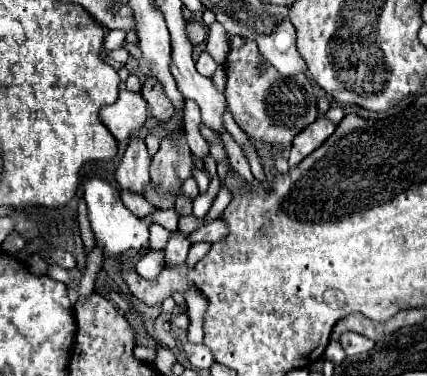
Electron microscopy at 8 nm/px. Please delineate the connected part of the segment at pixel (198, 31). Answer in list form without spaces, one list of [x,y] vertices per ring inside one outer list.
[[[189,21],[189,23],[187,23],[187,37],[189,37],[189,41],[191,41],[193,45],[199,45],[201,41],[205,41],[207,29],[205,29],[201,23],[197,23],[197,21]]]

